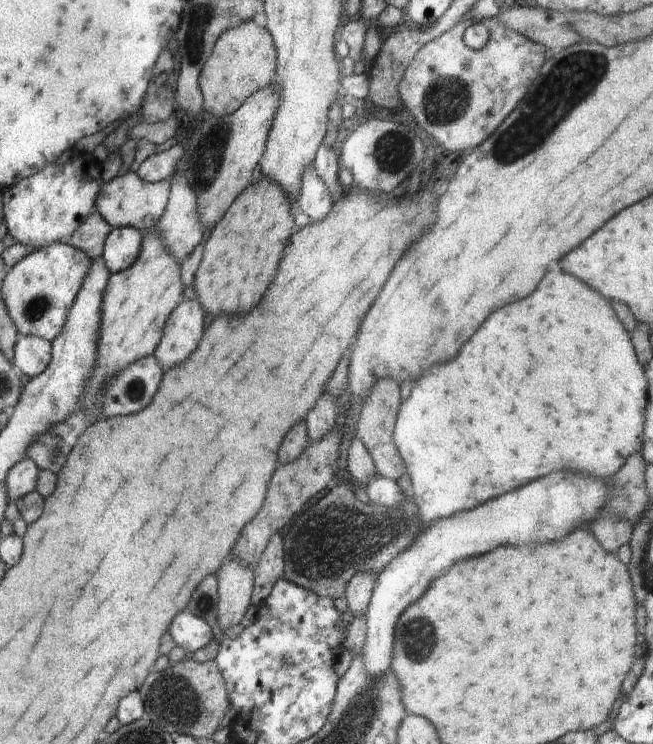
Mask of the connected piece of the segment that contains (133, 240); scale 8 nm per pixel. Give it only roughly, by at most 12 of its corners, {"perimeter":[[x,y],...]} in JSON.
{"perimeter":[[116,227],[101,258],[111,274],[130,268],[143,236],[134,227]]}

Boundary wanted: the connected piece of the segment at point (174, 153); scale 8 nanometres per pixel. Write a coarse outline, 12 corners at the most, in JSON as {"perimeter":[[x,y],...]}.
{"perimeter":[[184,148],[149,156],[136,174],[149,183],[169,180],[180,168]]}

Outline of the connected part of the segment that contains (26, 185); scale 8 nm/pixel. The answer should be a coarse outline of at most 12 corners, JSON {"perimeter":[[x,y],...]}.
{"perimeter":[[92,156],[49,164],[3,196],[31,249],[70,242],[92,212]]}

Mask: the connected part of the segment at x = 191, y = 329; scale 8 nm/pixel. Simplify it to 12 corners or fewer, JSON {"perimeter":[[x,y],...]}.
{"perimeter":[[197,299],[172,310],[154,349],[162,369],[178,366],[202,338]]}

